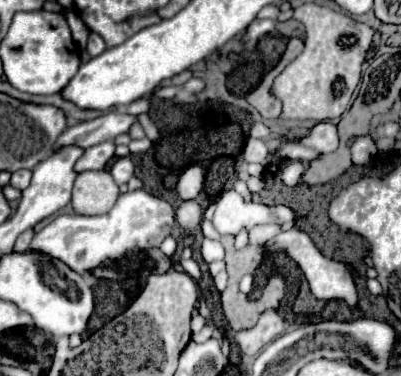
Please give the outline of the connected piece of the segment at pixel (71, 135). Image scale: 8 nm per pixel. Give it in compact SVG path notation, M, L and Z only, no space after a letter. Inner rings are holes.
M109 111L97 119L83 121L77 125L67 127L67 131L57 139L57 145L79 145L83 149L115 139L121 133L127 133L131 125L139 121L137 115L125 115L125 113L115 113Z

